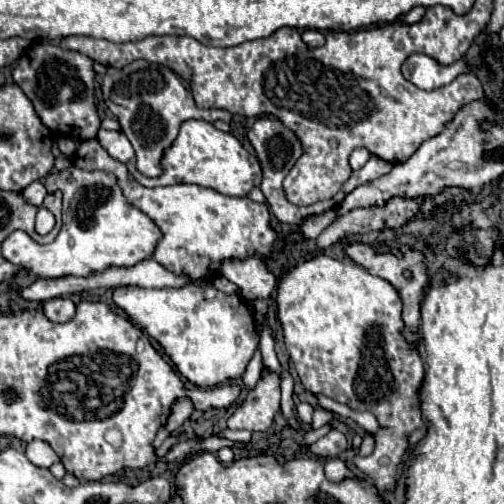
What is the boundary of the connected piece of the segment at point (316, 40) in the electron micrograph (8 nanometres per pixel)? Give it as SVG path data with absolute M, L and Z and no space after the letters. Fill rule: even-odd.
M314 29L304 31L304 33L302 33L302 39L304 39L304 43L306 43L308 47L320 47L320 45L324 45L324 33L314 31Z

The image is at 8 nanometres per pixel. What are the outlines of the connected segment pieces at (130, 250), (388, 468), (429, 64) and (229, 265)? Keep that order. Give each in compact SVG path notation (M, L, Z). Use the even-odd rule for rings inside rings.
M72 167L50 173L46 177L46 187L60 189L62 197L70 197L68 207L62 211L64 225L58 237L48 245L34 243L24 231L14 231L2 243L2 255L10 263L16 263L36 277L88 277L104 273L108 267L134 267L136 263L154 257L162 231L146 213L126 199L112 173ZM68 175L72 179L68 179Z
M318 255L310 261L296 265L288 275L282 277L278 287L278 319L284 325L284 341L290 353L292 365L300 375L302 385L312 395L326 395L338 403L348 405L356 411L370 411L380 421L374 453L360 457L354 465L378 487L386 489L394 485L400 463L408 451L406 435L422 427L422 415L418 405L418 389L424 377L424 361L418 343L404 337L402 321L402 299L398 289L386 279L372 275L356 263L342 263L326 255Z
M414 53L410 55L404 65L402 73L404 77L414 83L420 89L432 91L438 87L444 87L452 83L460 73L468 73L470 67L464 61L456 61L452 65L440 65L436 59L424 55L424 53Z
M260 259L224 261L222 277L232 281L240 289L240 297L246 301L270 299L270 295L276 287L276 279L266 271L266 267Z

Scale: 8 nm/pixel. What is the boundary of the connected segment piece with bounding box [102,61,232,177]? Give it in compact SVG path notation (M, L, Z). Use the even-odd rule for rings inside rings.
M134 61L122 69L110 67L102 81L102 93L108 109L116 115L122 131L136 151L138 171L146 177L160 177L164 173L160 163L162 155L172 147L184 121L202 119L214 123L222 119L230 123L232 119L232 115L224 109L200 109L172 69L148 61Z

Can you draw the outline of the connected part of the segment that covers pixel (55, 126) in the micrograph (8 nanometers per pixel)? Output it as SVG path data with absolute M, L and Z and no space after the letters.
M50 43L42 47L28 47L18 59L18 65L12 73L14 81L34 103L36 113L42 123L50 129L54 137L70 139L94 139L100 129L100 119L94 111L94 69L92 59L84 53L68 51L54 47Z

